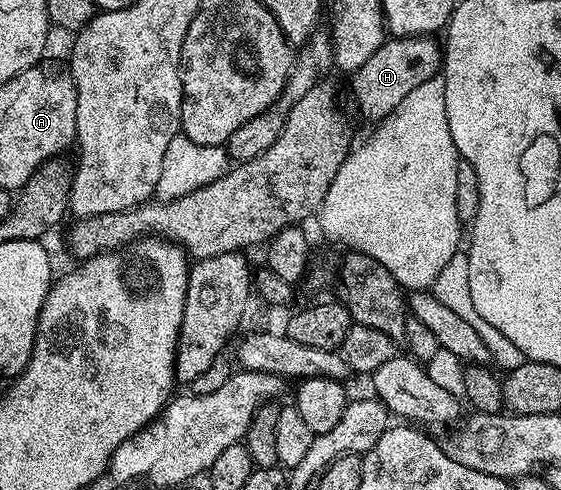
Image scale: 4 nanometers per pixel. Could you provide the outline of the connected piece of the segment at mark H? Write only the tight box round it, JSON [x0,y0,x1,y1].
[351,36,442,123]

